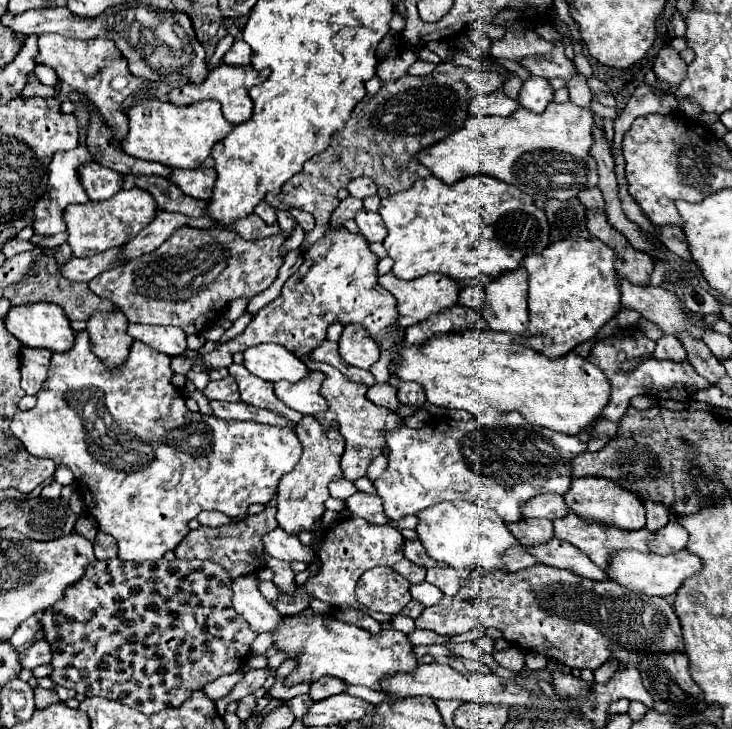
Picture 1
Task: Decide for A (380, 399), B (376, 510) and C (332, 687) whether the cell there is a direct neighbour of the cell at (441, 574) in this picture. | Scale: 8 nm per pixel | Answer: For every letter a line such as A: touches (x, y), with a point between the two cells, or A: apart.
A: apart
B: apart
C: apart

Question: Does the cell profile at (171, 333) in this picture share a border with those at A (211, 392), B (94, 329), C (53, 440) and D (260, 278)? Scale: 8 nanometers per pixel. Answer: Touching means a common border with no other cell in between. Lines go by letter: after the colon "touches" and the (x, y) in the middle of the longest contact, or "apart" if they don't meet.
A: apart
B: touches (129, 334)
C: touches (153, 348)
D: touches (161, 325)

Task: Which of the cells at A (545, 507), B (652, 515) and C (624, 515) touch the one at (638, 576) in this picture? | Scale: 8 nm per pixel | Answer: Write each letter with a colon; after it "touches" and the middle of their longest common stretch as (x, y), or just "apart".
A: apart
B: apart
C: apart

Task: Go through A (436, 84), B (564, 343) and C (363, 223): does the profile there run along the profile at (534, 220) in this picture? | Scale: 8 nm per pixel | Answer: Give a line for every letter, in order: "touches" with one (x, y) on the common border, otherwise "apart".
A: touches (405, 189)
B: touches (533, 254)
C: touches (383, 225)

